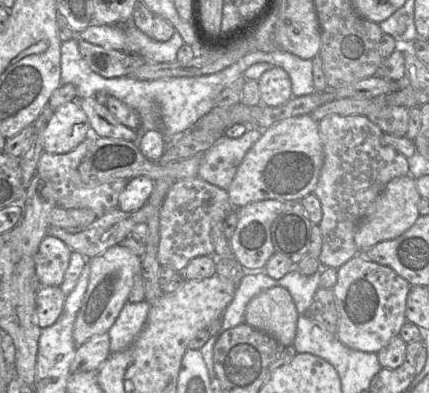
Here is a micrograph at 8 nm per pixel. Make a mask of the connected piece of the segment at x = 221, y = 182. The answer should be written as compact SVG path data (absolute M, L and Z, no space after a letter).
M247 130L236 139L225 134L221 136L202 154L197 177L227 191L244 156L260 139L262 132Z

